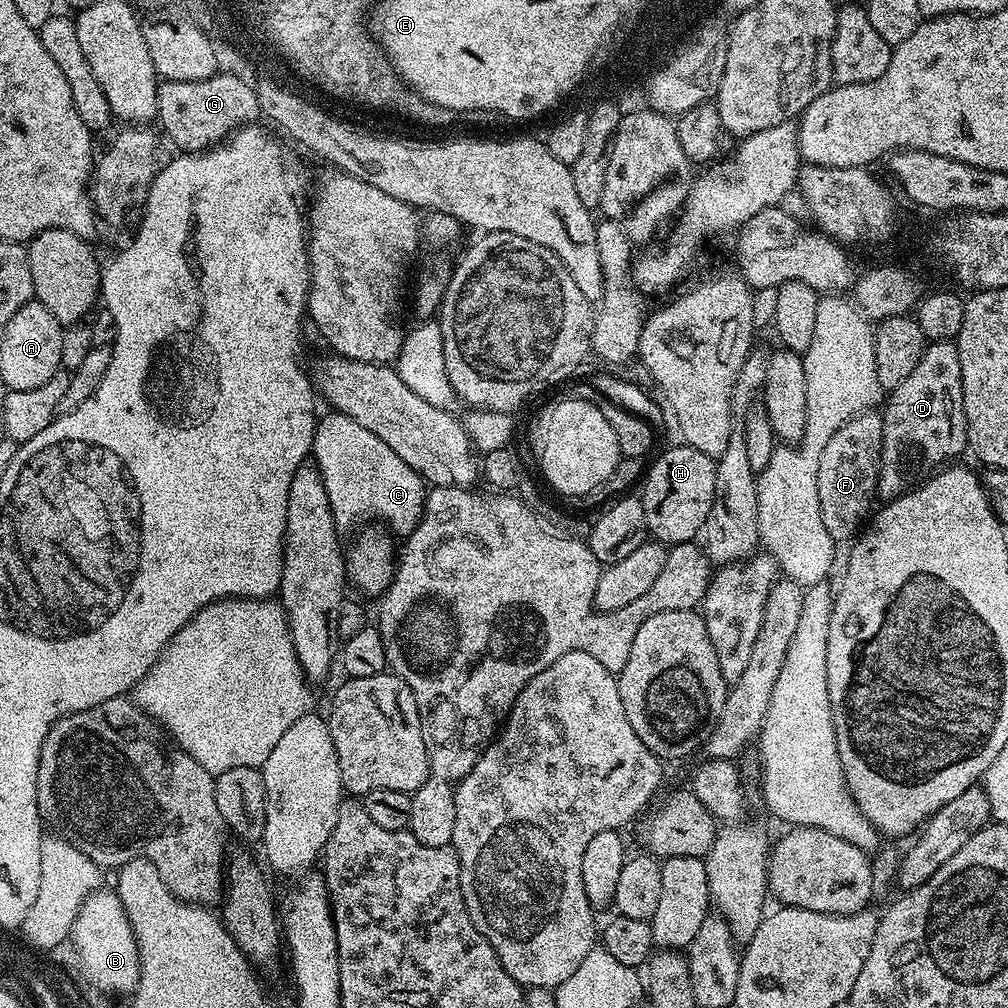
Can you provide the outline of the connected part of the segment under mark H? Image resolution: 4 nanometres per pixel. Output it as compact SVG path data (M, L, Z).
M679 447L666 449L649 468L647 465L642 480L644 492L639 493L642 510L646 510L648 535L665 546L695 541L703 533L710 506L714 506L716 460L702 450Z

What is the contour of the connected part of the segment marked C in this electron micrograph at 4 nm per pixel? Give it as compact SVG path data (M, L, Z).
M335 410L329 413L329 416L321 415L317 419L311 455L326 488L337 529L356 530L365 522L389 520L393 533L414 531L424 513L424 499L429 494L426 481L406 466L406 462L378 438L378 434L370 434L366 426L354 422L354 418L346 414Z

